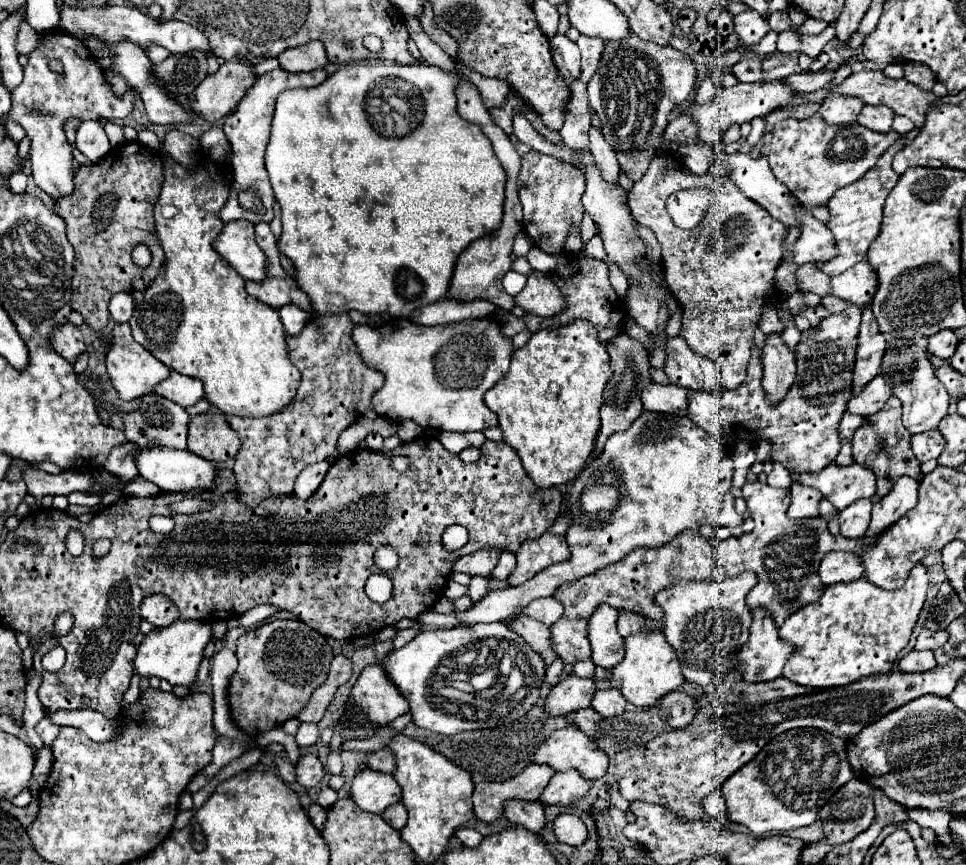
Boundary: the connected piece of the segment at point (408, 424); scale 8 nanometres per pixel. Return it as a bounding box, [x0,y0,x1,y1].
[397,420,423,442]

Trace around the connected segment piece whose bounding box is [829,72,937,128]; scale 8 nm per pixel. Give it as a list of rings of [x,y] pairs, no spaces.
[[[857,72],[857,74],[851,74],[839,86],[833,86],[829,90],[829,94],[833,94],[833,92],[843,94],[843,96],[861,98],[865,104],[883,104],[883,106],[889,106],[895,114],[911,118],[917,128],[921,128],[921,124],[925,122],[925,112],[929,110],[929,104],[933,100],[937,100],[937,96],[933,96],[933,92],[925,92],[925,90],[917,88],[915,84],[907,82],[905,78],[903,80],[887,78],[887,76],[883,76],[883,72]]]

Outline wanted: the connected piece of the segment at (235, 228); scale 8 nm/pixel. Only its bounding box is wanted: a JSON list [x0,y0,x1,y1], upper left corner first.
[213,220,267,280]

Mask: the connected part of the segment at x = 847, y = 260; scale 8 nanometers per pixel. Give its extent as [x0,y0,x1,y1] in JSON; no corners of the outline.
[815,138,903,276]

